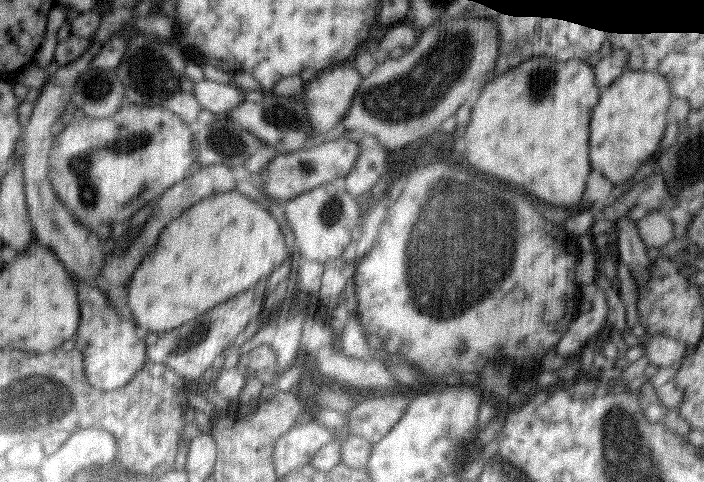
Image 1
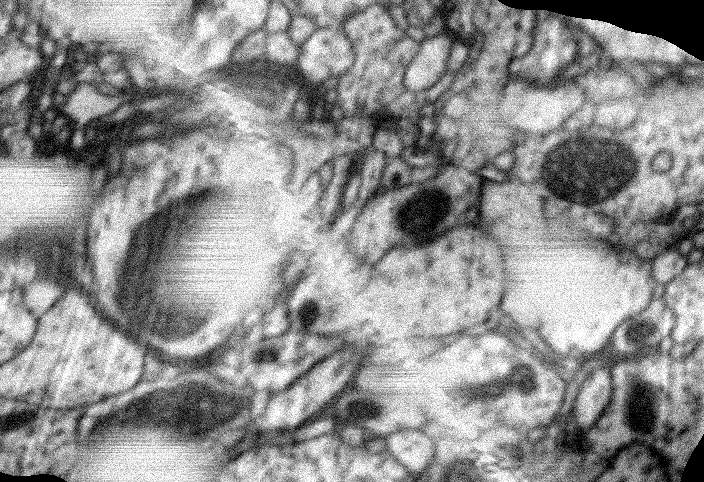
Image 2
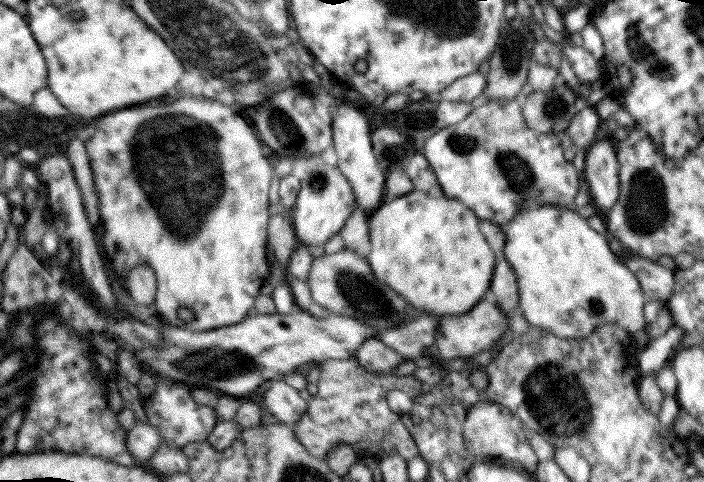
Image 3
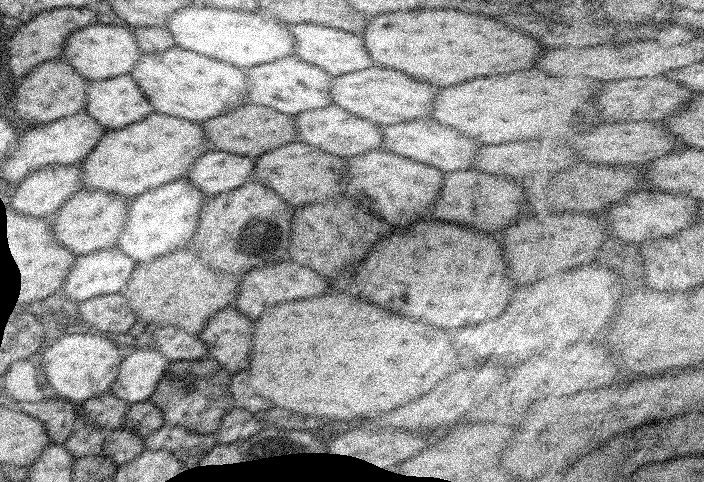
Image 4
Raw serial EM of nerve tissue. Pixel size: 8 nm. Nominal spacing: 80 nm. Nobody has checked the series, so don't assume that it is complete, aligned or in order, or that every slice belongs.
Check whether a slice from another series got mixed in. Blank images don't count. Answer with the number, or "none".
4

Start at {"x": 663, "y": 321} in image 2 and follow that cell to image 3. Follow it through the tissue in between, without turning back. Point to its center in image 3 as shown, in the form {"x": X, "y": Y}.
{"x": 654, "y": 281}

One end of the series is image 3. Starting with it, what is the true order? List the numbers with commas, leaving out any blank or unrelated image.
3, 2, 1

